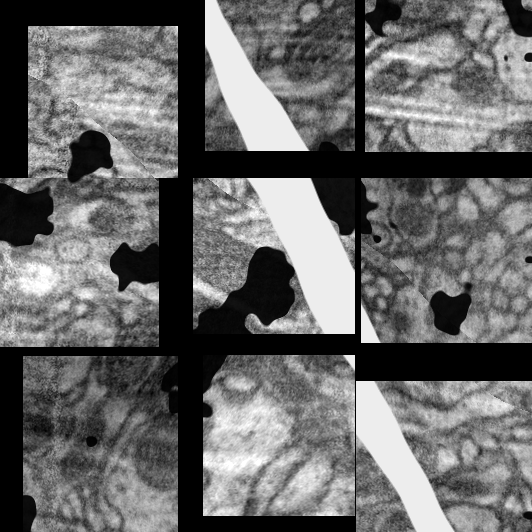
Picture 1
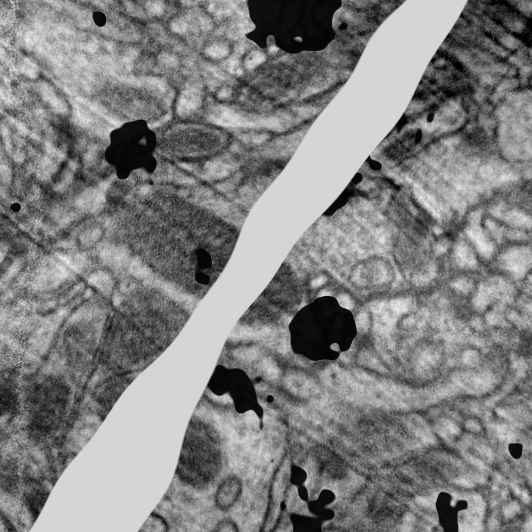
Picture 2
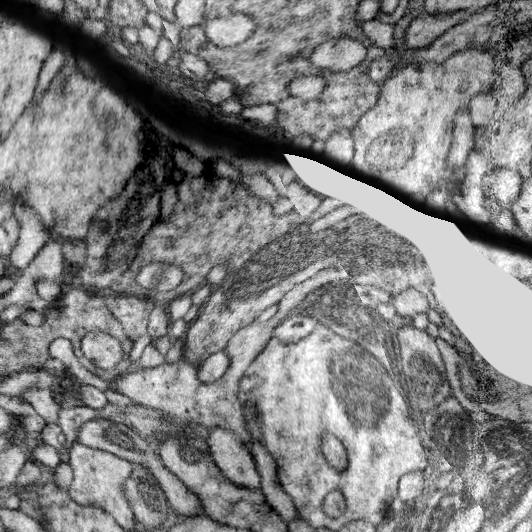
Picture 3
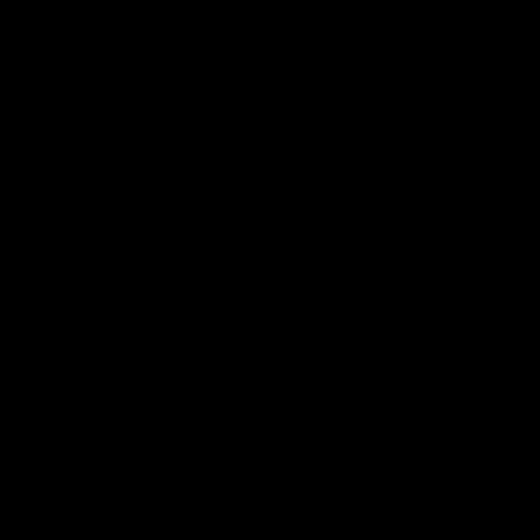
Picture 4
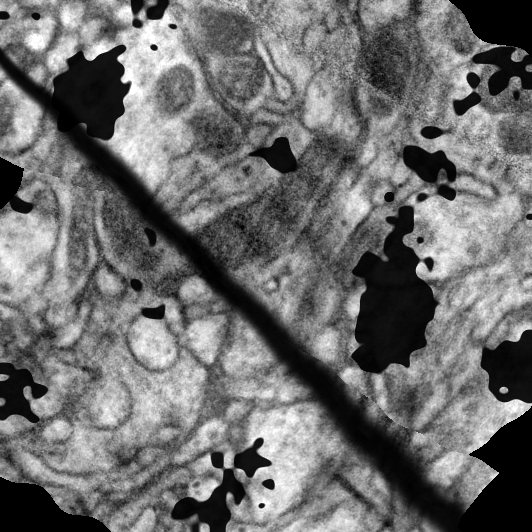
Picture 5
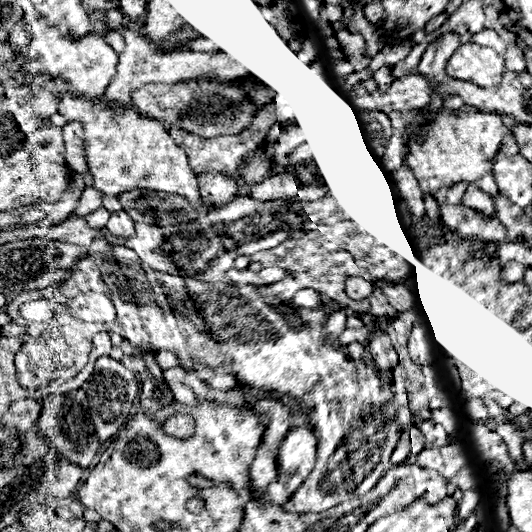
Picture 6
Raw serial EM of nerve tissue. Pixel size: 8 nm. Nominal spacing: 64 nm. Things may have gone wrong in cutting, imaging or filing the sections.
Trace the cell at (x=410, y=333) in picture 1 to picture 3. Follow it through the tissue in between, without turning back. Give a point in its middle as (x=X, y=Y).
(x=133, y=313)

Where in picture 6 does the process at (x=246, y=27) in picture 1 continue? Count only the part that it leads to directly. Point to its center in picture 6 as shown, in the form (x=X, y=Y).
(x=218, y=189)

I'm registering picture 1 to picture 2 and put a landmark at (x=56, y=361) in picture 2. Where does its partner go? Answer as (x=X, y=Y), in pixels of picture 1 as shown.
(x=95, y=391)

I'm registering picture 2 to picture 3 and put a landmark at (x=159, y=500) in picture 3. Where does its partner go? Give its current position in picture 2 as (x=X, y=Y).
(x=372, y=523)

